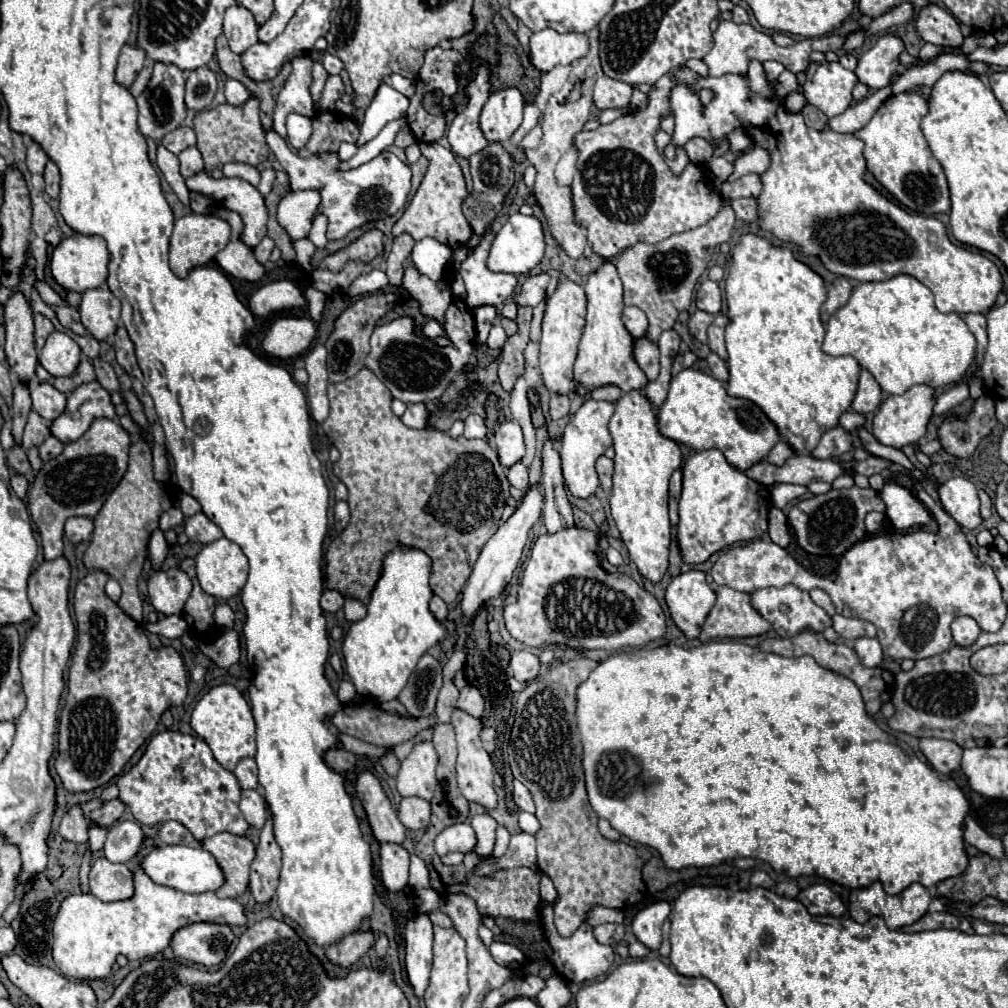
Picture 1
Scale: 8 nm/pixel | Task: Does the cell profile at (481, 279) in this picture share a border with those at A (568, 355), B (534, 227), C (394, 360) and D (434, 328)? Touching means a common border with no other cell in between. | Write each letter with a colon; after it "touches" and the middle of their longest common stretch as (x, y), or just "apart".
A: apart
B: touches (491, 269)
C: touches (469, 305)
D: apart

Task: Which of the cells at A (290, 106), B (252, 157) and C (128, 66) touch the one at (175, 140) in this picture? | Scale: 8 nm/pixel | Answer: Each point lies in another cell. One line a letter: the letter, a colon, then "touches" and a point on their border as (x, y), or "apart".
A: apart
B: touches (194, 133)
C: apart

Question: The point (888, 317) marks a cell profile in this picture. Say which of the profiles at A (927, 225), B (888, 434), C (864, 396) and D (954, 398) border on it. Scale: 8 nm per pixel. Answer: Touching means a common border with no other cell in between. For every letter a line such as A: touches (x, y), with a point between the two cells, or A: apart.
A: touches (918, 281)
B: touches (911, 387)
C: touches (875, 379)
D: touches (951, 385)

